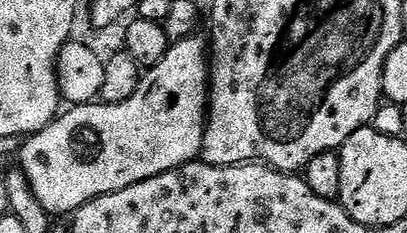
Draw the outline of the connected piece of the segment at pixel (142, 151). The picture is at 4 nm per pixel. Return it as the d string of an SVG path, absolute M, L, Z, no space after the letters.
M193 36L182 40L181 42L173 42L168 47L166 56L162 56L162 60L157 66L145 69L143 71L138 88L134 92L134 96L130 96L130 100L119 102L116 106L107 104L97 104L96 102L88 102L84 106L73 106L65 109L50 125L44 130L39 130L36 134L31 135L23 143L24 147L20 150L19 169L24 171L28 187L34 192L34 196L38 200L38 204L42 204L42 208L46 208L46 212L53 216L59 214L75 215L90 200L94 200L98 196L106 196L118 192L122 188L130 188L134 184L138 184L142 180L150 180L159 174L165 174L171 170L177 170L179 166L184 166L188 162L195 162L200 158L200 150L204 146L204 124L206 121L206 111L208 108L208 100L210 97L210 58L206 53L206 42L200 39L200 36Z

